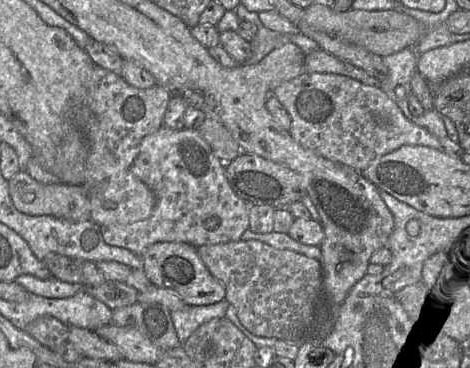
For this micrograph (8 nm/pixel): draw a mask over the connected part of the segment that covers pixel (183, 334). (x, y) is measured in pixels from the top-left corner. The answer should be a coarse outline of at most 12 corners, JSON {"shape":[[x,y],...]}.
{"shape":[[230,304],[185,305],[172,311],[181,345],[202,324],[225,317]]}

